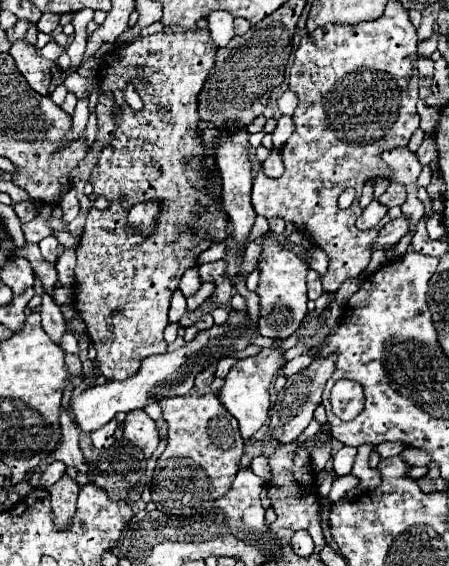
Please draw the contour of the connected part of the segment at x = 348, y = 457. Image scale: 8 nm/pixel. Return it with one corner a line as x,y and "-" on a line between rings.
343,446
343,448
335,454
335,472
337,472
337,476
347,476
347,474
351,474
355,456
357,456
357,448
355,448
355,446

